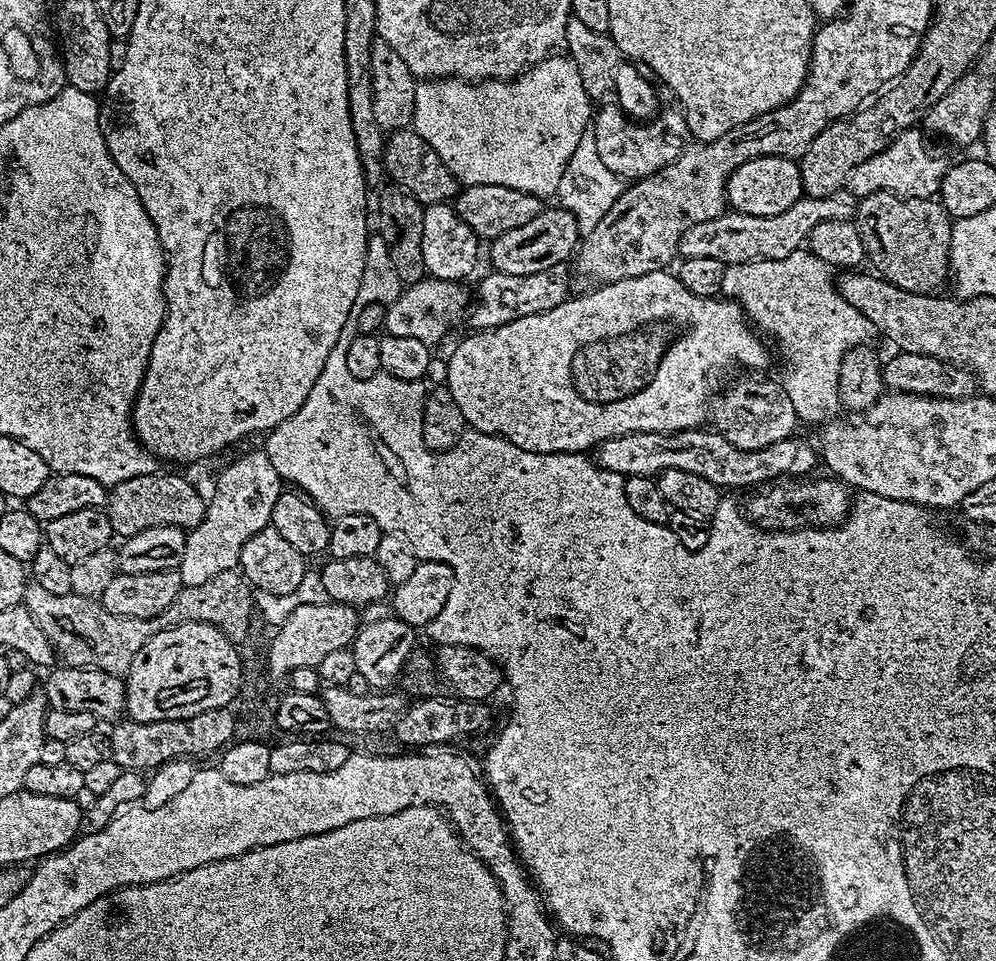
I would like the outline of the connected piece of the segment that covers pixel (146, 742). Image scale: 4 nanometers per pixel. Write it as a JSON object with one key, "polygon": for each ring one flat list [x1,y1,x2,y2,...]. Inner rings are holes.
{"polygon":[[215,708,202,710,190,718,163,720,162,722,138,722,121,719,110,732,112,742,112,763,121,770,128,768,132,772,144,772,160,768,171,760,186,760,196,756,208,756,211,752,219,753,235,737,237,717,232,716,233,709]]}

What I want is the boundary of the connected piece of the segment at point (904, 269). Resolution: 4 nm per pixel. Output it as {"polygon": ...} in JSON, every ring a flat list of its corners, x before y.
{"polygon":[[875,192,856,204,854,223,865,237,880,239,879,275,907,292,936,294,950,280,952,226,944,205,936,198]]}

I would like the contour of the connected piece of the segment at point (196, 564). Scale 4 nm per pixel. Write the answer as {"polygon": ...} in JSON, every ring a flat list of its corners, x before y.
{"polygon":[[263,450,248,452,226,465,216,480,212,500,210,496,207,501,202,522,187,533,178,569,181,585,202,586,212,576,233,571,240,558,240,547,271,525,274,502,278,502,281,491,278,470,274,470,272,459]]}

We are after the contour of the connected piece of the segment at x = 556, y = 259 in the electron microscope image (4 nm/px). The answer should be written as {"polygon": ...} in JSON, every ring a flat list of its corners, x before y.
{"polygon":[[561,206,545,207,537,216,530,218,522,226,514,226,514,230,506,230,506,234,498,234,486,248,486,260,492,263,493,273,502,275,532,275,547,270,552,266,565,263,568,255,575,253,581,235,572,213]]}

